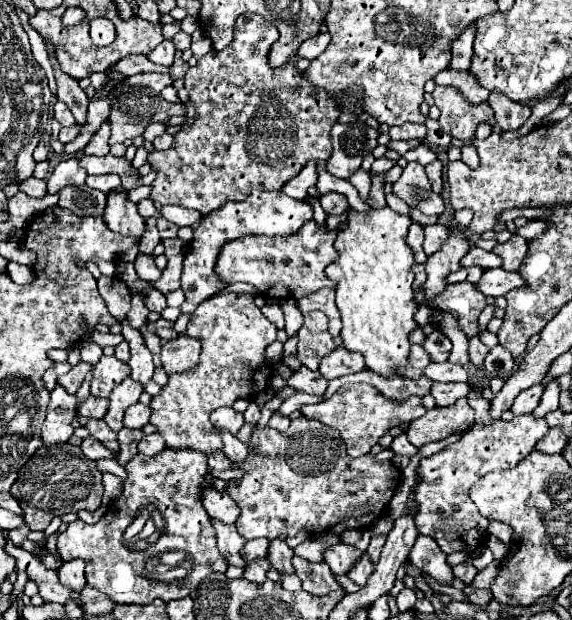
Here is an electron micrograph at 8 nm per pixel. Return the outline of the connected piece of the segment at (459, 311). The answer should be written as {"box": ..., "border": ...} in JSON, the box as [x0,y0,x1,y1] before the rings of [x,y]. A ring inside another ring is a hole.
{"box":[437,283,487,337],"border":[[[453,283],[447,285],[447,291],[443,291],[437,297],[437,309],[453,311],[461,323],[461,331],[467,337],[473,337],[479,333],[479,313],[485,309],[487,297],[477,291],[475,283]]]}

